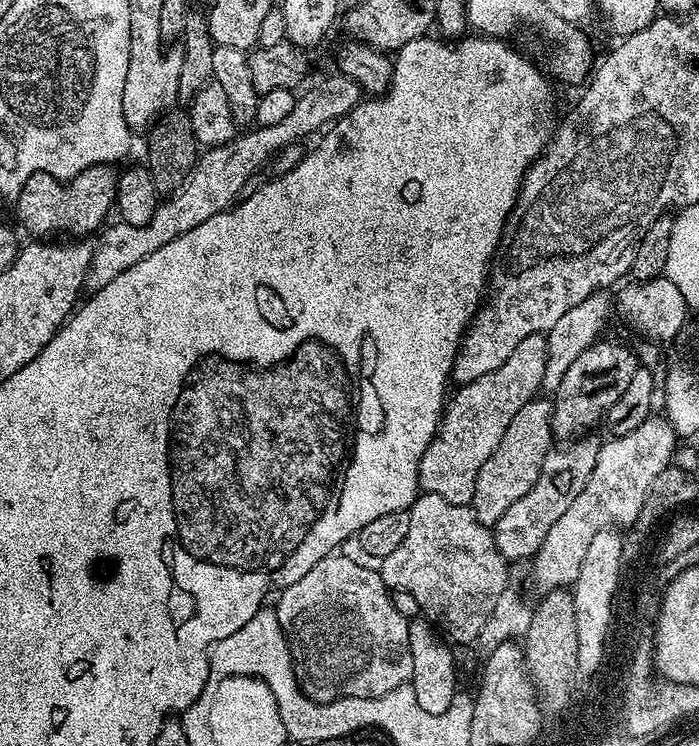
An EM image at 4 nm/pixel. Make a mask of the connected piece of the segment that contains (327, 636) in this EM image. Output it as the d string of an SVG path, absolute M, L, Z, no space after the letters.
M333 554L322 558L322 562L318 562L318 566L314 566L308 573L302 574L298 582L283 589L279 593L280 601L274 604L274 611L280 629L286 637L292 638L296 632L294 644L298 649L298 676L302 681L305 696L327 697L329 684L336 691L333 693L340 696L378 698L398 686L409 683L411 678L410 642L407 641L409 621L402 614L398 614L398 610L394 610L390 589L384 585L375 567L367 568L366 565L359 564L348 556L340 555Z

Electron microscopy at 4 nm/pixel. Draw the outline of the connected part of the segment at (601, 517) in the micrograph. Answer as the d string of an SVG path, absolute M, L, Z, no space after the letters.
M660 414L648 416L646 422L630 430L630 434L614 436L601 443L594 470L586 486L582 486L582 494L578 494L578 498L570 502L566 514L562 514L562 518L558 518L558 522L550 526L546 542L542 542L531 561L532 580L542 588L540 590L567 589L575 584L578 570L582 570L586 550L590 550L594 536L607 528L621 526L620 524L634 524L652 481L672 464L672 454L677 444L676 431Z

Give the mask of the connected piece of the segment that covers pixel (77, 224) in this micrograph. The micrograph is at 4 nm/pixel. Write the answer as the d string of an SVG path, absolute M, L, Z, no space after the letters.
M95 164L67 182L56 180L45 172L35 172L14 198L17 222L32 238L52 238L55 232L65 232L68 238L88 238L91 232L99 233L116 202L118 176L112 171L107 164Z

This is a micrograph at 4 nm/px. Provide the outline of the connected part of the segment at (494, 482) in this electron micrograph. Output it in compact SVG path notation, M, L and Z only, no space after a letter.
M534 398L514 414L510 426L506 426L506 434L502 434L502 442L494 450L486 462L482 462L482 470L478 470L478 478L474 482L474 494L470 505L473 515L481 526L491 526L522 498L522 494L530 491L530 486L538 482L538 474L542 471L542 462L546 454L554 447L552 434L552 400Z

